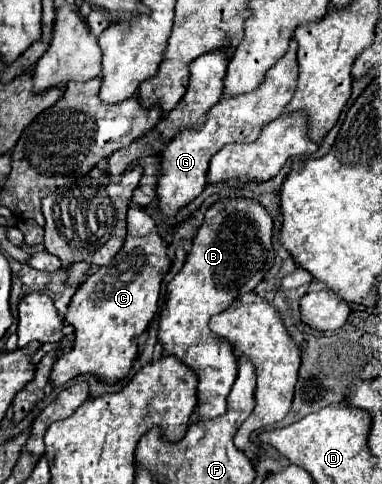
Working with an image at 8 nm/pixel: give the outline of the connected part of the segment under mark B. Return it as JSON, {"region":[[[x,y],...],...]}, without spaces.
{"region":[[[221,200],[215,206],[211,206],[205,214],[205,220],[193,238],[191,252],[181,268],[181,272],[167,284],[167,308],[161,310],[159,318],[159,332],[157,338],[163,346],[163,356],[175,356],[179,362],[183,362],[187,368],[191,368],[199,380],[197,384],[197,420],[213,420],[221,414],[225,414],[225,400],[227,394],[237,378],[237,360],[233,356],[231,346],[227,340],[215,336],[209,330],[209,318],[215,314],[221,314],[231,306],[235,298],[241,294],[253,290],[267,274],[267,270],[273,266],[273,246],[271,246],[271,230],[273,230],[273,218],[269,212],[251,200]]]}

